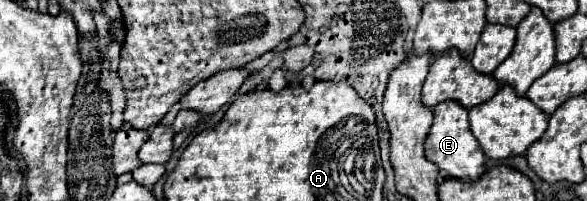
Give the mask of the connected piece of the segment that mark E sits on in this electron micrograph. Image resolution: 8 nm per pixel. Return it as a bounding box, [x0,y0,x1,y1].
[426,101,486,181]

